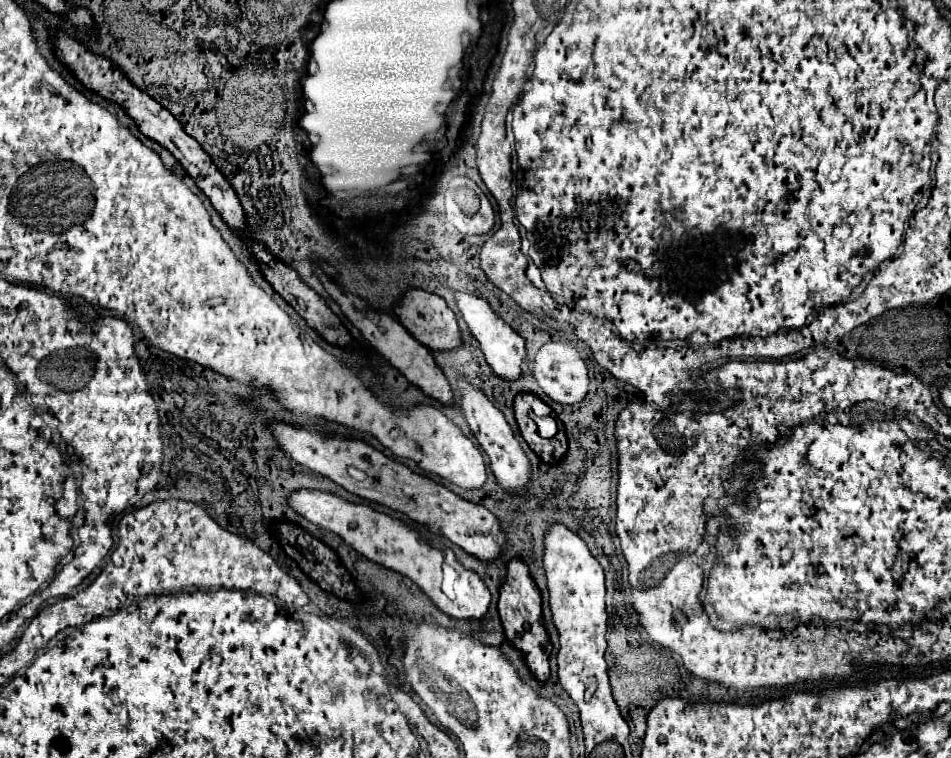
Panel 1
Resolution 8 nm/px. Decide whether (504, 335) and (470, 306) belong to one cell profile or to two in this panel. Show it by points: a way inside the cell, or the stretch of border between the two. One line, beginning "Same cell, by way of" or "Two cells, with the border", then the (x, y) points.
Same cell, by way of (486, 322)

